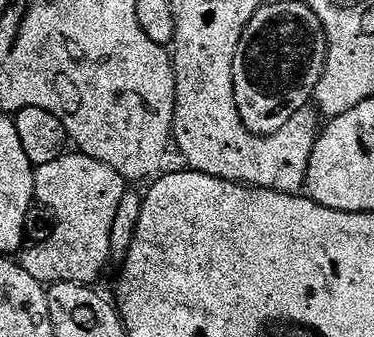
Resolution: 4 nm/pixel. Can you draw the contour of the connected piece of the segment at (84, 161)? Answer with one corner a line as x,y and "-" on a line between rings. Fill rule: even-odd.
64,152
35,172
35,202
55,213
55,231
44,254
24,253
21,265
33,280
44,284
82,282
95,284
111,262
109,240
117,204
128,193
129,183
113,168
78,152

